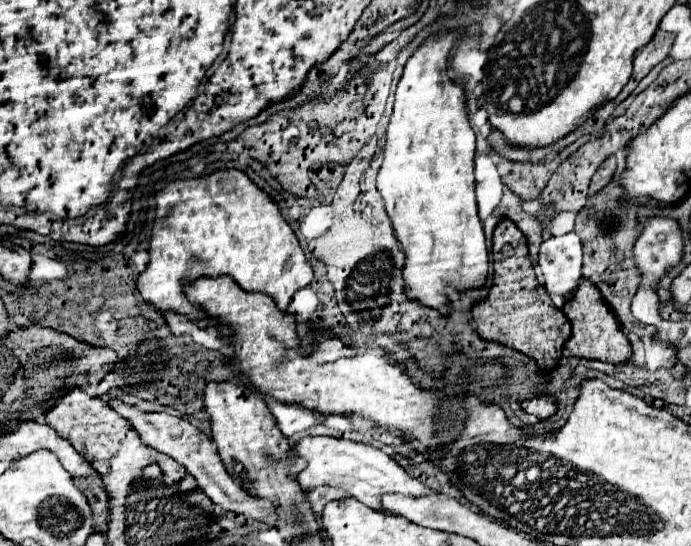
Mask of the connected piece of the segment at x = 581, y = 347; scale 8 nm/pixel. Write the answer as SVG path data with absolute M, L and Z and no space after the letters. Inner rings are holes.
M583 278L581 284L575 288L575 294L571 294L571 298L565 300L563 312L571 322L571 338L565 342L565 348L571 356L593 358L611 364L621 364L631 356L631 344L627 336L621 332L617 318L605 304L603 296L599 294L599 288L593 282L587 282L587 278Z

